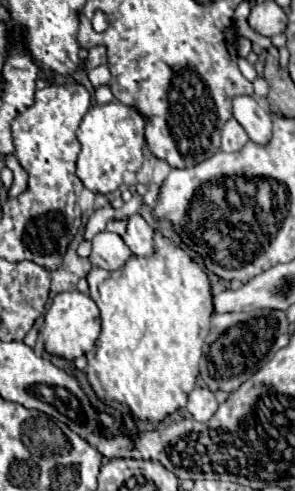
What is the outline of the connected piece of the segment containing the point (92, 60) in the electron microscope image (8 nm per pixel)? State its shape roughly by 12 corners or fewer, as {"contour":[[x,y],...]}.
{"contour":[[92,47],[84,61],[84,69],[106,65],[106,49]]}

